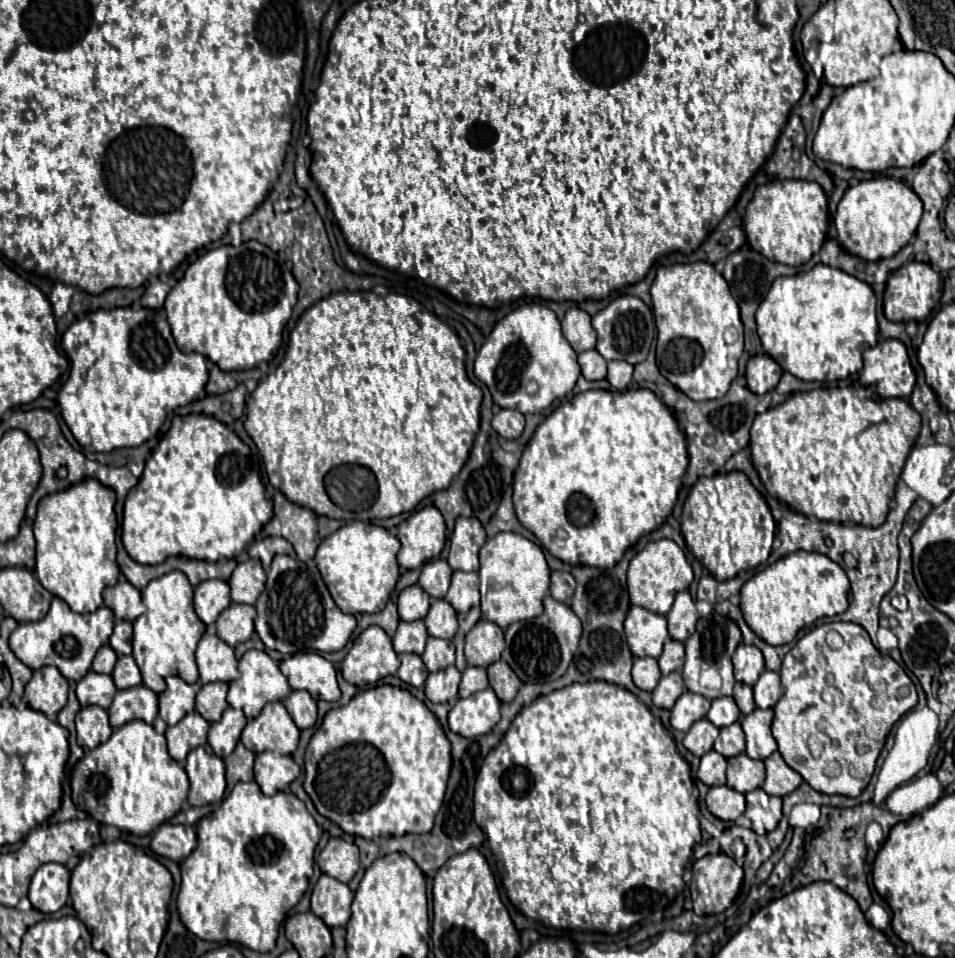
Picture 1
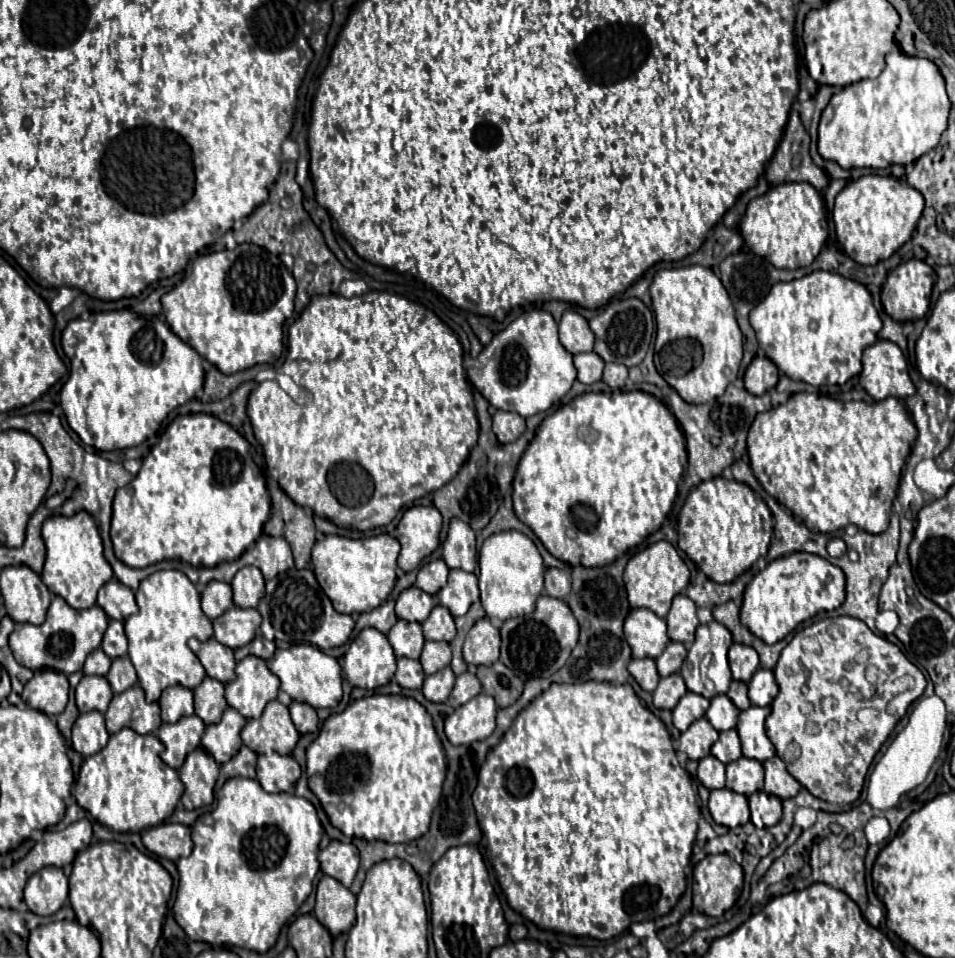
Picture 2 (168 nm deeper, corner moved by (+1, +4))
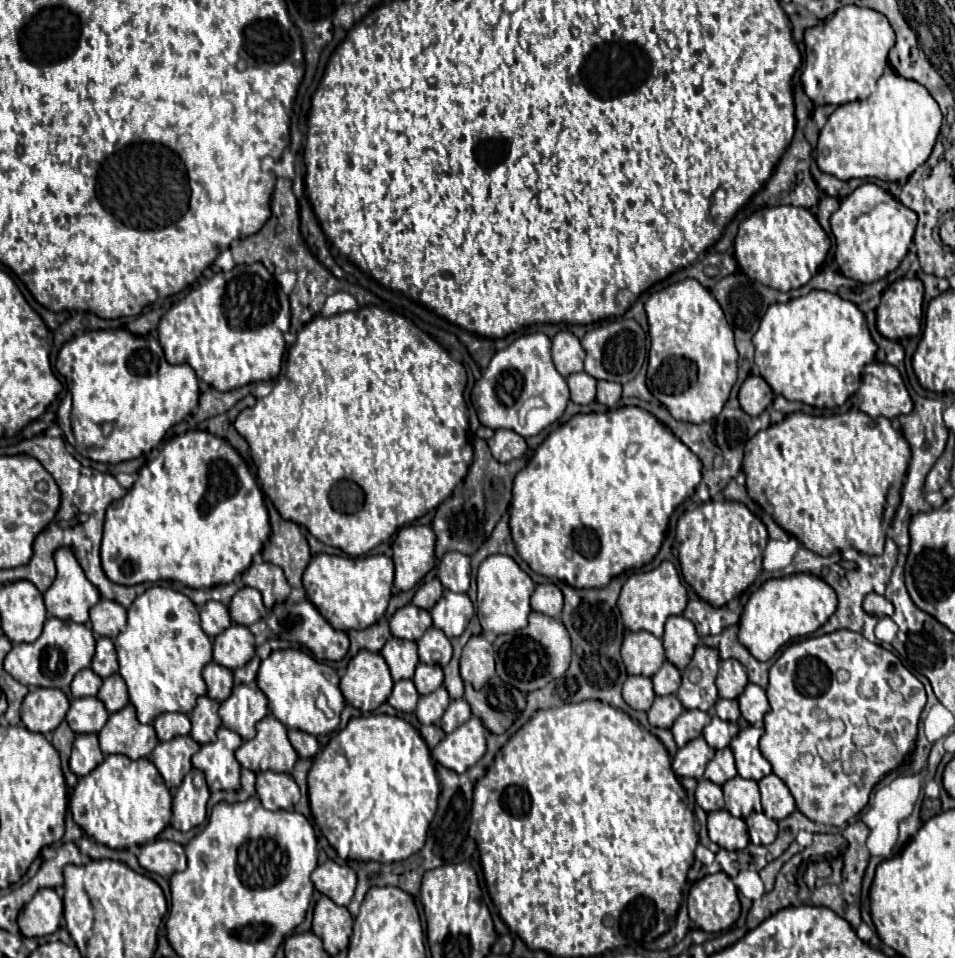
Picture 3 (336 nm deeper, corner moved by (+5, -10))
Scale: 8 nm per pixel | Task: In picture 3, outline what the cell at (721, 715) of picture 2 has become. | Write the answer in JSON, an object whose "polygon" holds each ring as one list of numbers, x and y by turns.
{"polygon":[[712,717,712,723,704,727,704,739,712,749,724,749,730,745,732,737,738,735,738,725]]}

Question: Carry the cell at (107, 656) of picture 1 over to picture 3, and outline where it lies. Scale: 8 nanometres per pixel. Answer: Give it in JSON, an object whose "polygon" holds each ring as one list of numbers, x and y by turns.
{"polygon":[[88,667,88,669,80,671,80,673,74,677,74,681,72,681,72,685,70,685,72,697,74,697,74,699,80,699,80,697,96,695,98,689,100,689,100,683,102,683,102,679]]}

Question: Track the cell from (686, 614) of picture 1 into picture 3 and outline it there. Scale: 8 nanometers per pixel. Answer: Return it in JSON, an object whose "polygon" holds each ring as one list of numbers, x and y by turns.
{"polygon":[[676,615,666,621,666,633,664,633,662,641,664,641,664,649,666,649,666,659,672,665,676,665,680,671,684,671,688,667,688,663,692,661,694,649,700,639,696,635,692,621,688,621,682,615]]}

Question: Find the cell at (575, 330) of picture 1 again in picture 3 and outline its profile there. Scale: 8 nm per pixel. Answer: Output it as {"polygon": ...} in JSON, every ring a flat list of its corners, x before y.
{"polygon":[[560,331,554,339,552,339,552,361,556,371,562,377,568,377,572,373,578,373,584,369,584,349,578,341,576,335,572,335,570,331]]}

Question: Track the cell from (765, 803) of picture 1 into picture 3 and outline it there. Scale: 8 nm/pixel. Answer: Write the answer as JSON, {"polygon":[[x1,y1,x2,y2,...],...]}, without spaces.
{"polygon":[[763,812,751,814,745,822,749,825,750,842,755,845,770,845,778,835,777,821,768,819]]}

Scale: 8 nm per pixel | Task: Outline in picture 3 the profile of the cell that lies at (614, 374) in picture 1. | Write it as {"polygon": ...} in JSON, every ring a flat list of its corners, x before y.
{"polygon":[[598,381,598,393,596,393,596,401,606,405,606,407,614,407,622,397,622,385,620,383,604,383]]}

